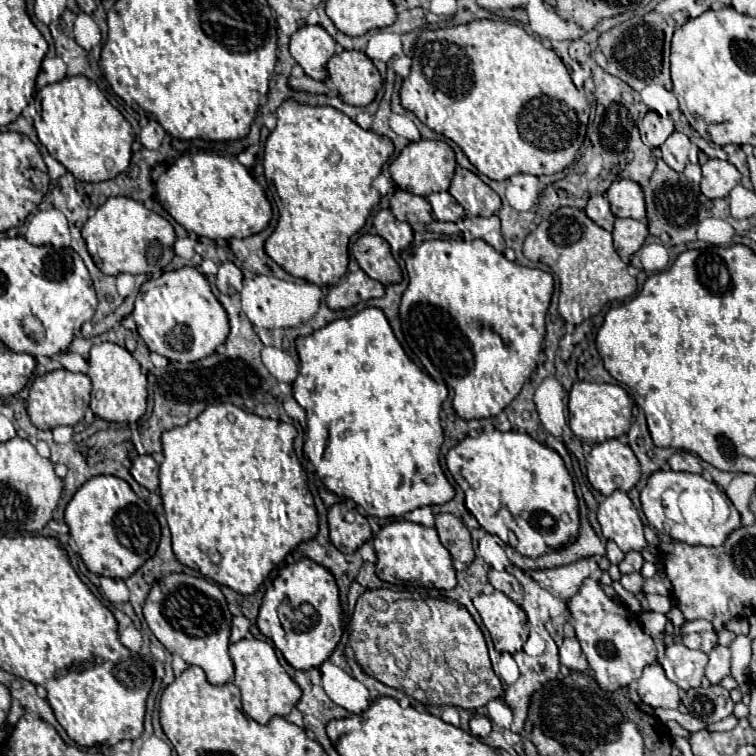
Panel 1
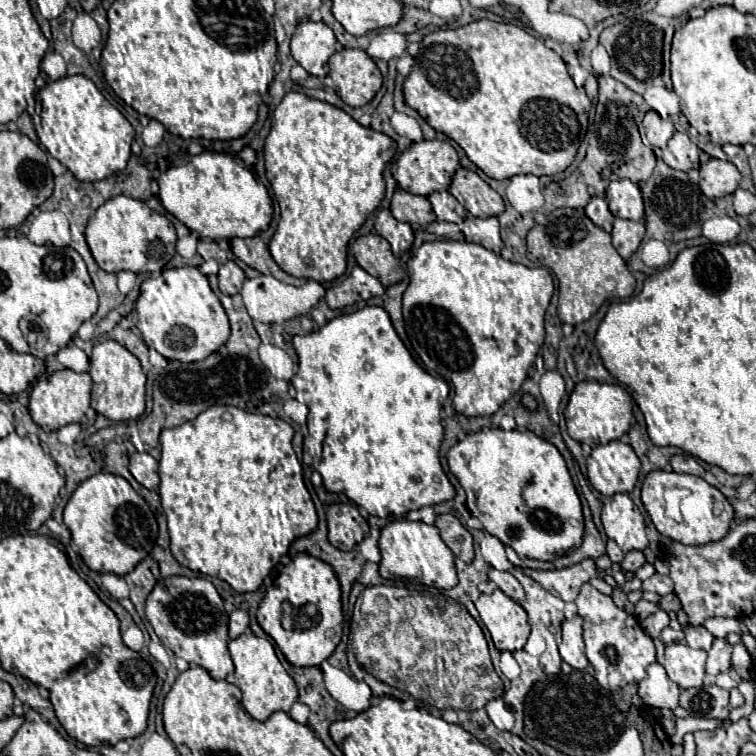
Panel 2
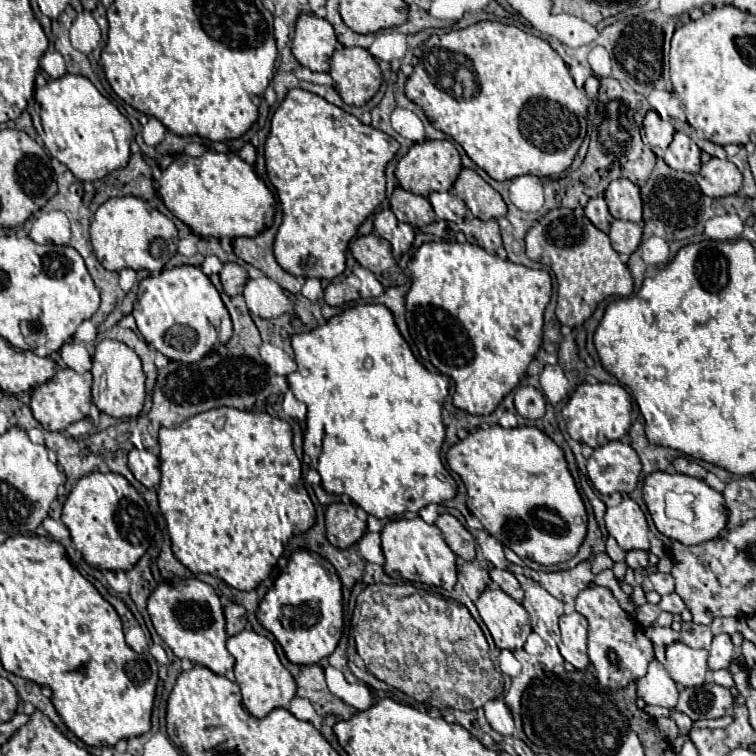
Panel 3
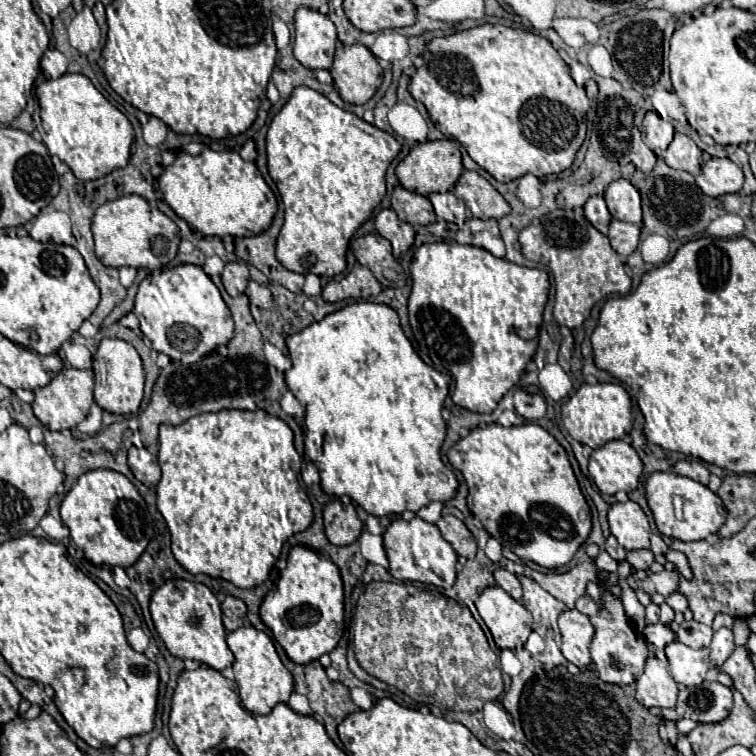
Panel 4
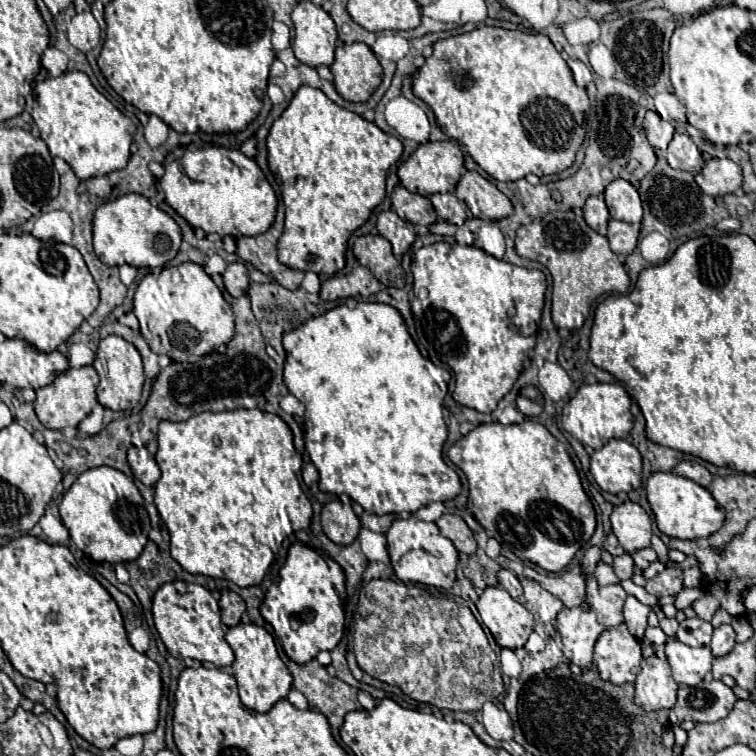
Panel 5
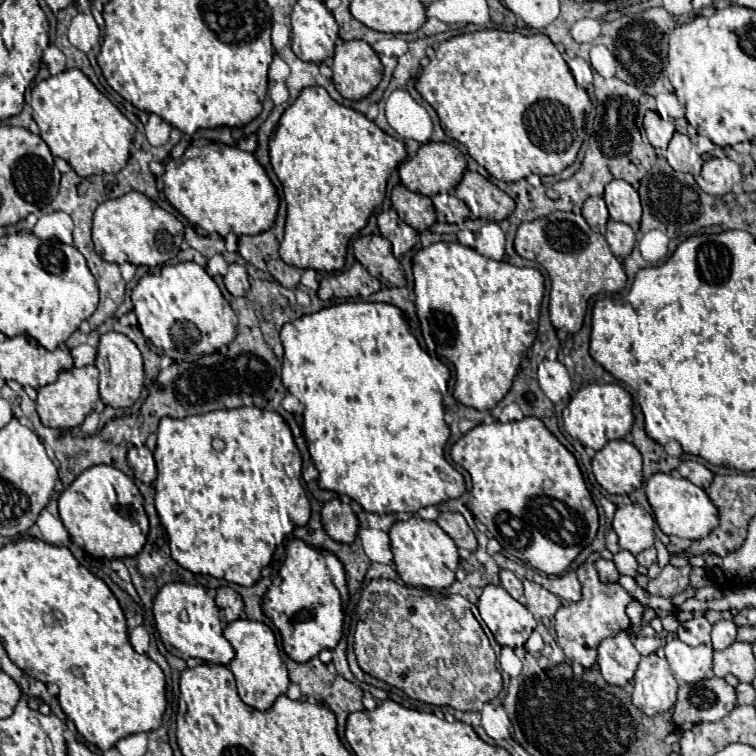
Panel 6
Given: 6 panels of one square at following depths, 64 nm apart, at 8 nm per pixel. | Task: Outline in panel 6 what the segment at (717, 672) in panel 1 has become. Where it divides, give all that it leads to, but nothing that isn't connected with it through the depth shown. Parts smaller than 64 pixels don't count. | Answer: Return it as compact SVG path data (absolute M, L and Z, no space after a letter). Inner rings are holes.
M718 620L712 626L712 644L716 650L728 648L736 640L736 624L732 620Z

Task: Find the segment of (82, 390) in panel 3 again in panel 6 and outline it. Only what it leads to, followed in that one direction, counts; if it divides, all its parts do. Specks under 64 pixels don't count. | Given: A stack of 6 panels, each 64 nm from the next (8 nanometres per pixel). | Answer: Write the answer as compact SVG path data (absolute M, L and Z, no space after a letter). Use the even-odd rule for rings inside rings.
M82 366L70 368L58 376L56 382L46 384L38 390L36 398L36 412L44 426L70 430L84 422L84 418L94 410L98 402L98 368L96 366Z

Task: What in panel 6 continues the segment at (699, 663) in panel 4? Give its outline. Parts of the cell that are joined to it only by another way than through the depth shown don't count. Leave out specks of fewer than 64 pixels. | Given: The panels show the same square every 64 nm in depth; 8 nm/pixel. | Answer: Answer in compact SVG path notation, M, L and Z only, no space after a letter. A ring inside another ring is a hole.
M672 636L664 646L668 664L678 682L694 684L712 672L712 648L708 646L688 646L680 638Z

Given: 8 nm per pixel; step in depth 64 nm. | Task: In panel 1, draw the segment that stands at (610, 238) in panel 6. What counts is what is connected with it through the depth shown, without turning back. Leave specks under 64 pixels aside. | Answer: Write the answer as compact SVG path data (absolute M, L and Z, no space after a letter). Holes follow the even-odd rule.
M616 218L614 222L614 248L620 254L620 258L624 262L628 262L628 258L640 250L640 246L644 244L646 236L648 236L648 226L640 220L632 220L632 218Z

